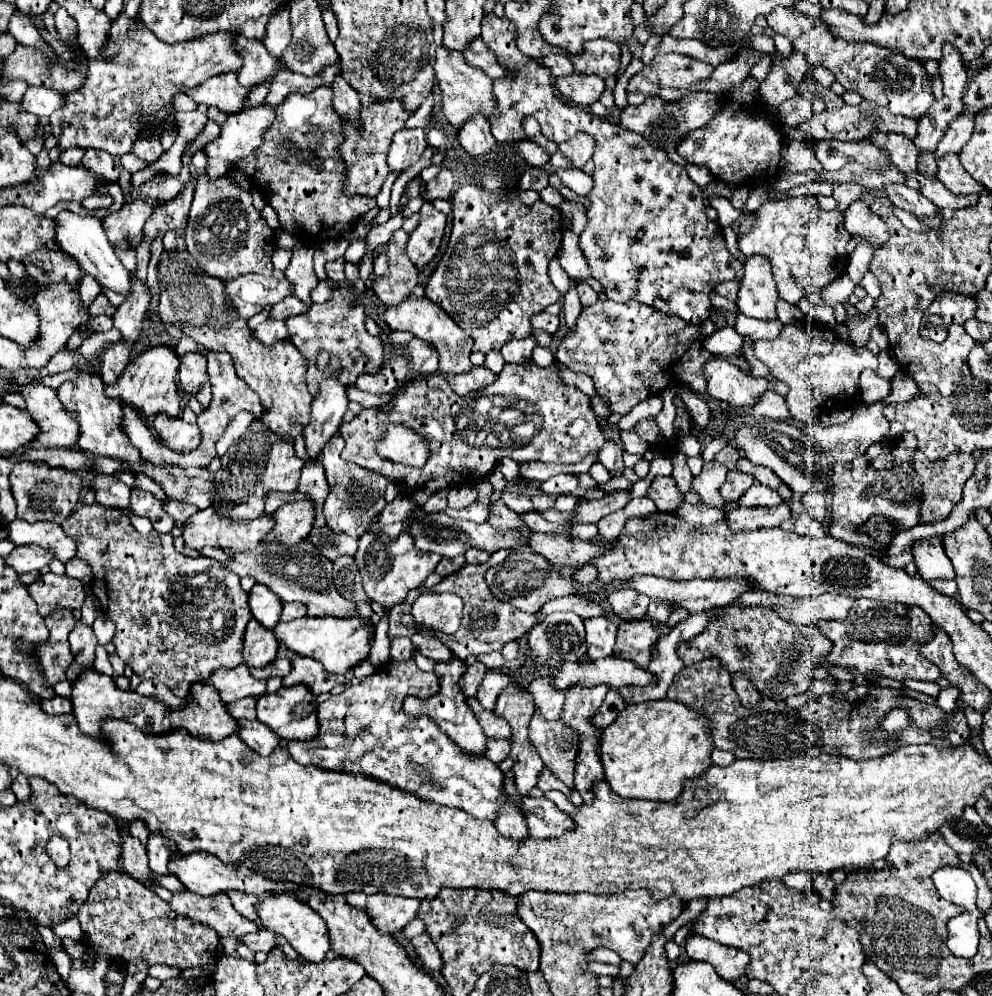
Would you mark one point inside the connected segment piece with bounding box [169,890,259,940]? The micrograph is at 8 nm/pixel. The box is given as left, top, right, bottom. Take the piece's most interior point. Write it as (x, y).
(218, 912)

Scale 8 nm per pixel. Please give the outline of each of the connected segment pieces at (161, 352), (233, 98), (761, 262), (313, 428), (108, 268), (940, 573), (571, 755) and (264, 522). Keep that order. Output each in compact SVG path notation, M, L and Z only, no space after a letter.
M157 346L151 350L145 350L141 356L137 356L121 374L121 378L115 384L105 386L107 398L117 398L127 406L133 406L141 418L149 418L151 414L169 414L179 416L181 414L181 396L177 392L177 368L179 368L179 356L173 352L173 348Z
M233 72L217 74L217 78L209 78L201 86L187 90L187 94L197 104L215 106L225 114L241 112L243 106L247 104L247 98L249 98L249 90L245 90L237 82L237 74L233 74Z
M751 256L751 260L745 262L745 276L739 288L739 298L737 298L739 310L753 318L775 320L777 300L779 292L769 260L763 256Z
M341 370L331 374L329 380L321 382L319 394L313 398L311 404L311 422L305 426L305 446L307 456L317 458L325 446L337 432L343 422L343 414L347 412L347 388L339 382Z
M61 210L55 216L57 222L57 242L61 244L61 248L65 248L65 252L69 252L71 256L75 256L75 260L81 264L81 268L95 276L101 286L121 292L123 296L127 296L131 292L131 284L129 284L129 270L123 268L123 264L119 262L119 258L113 254L113 248L109 244L109 240L105 238L105 230L101 226L99 218L85 218L83 214L73 214L71 210Z
M933 536L927 540L917 540L913 544L913 560L919 568L919 574L925 580L933 580L933 578L943 578L943 580L953 580L955 578L955 570L951 560L945 554L945 548L941 546L943 538L941 536Z
M537 712L531 718L529 738L535 744L545 766L569 788L575 790L573 772L577 756L577 736L557 722L547 722Z
M207 508L199 510L183 524L183 540L191 550L217 546L249 552L257 542L265 540L273 524L275 522L269 516L261 516L253 522L229 522L221 520L213 508Z

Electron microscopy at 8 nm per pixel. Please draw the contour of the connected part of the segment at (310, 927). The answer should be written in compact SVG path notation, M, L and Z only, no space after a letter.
M279 894L277 898L269 896L261 902L257 902L255 910L257 910L263 926L277 932L277 934L281 934L305 960L321 962L325 958L325 954L329 952L327 926L323 922L323 918L317 916L317 912L309 908L309 904L305 904L305 902L301 902L293 896L287 896L287 894Z

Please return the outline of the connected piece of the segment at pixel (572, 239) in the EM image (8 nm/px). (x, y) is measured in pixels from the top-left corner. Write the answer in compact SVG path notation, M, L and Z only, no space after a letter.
M571 230L563 232L563 242L559 248L559 260L563 270L573 276L575 280L587 280L593 278L589 274L589 264L585 262L585 256L581 254L581 248L577 248L577 234Z

